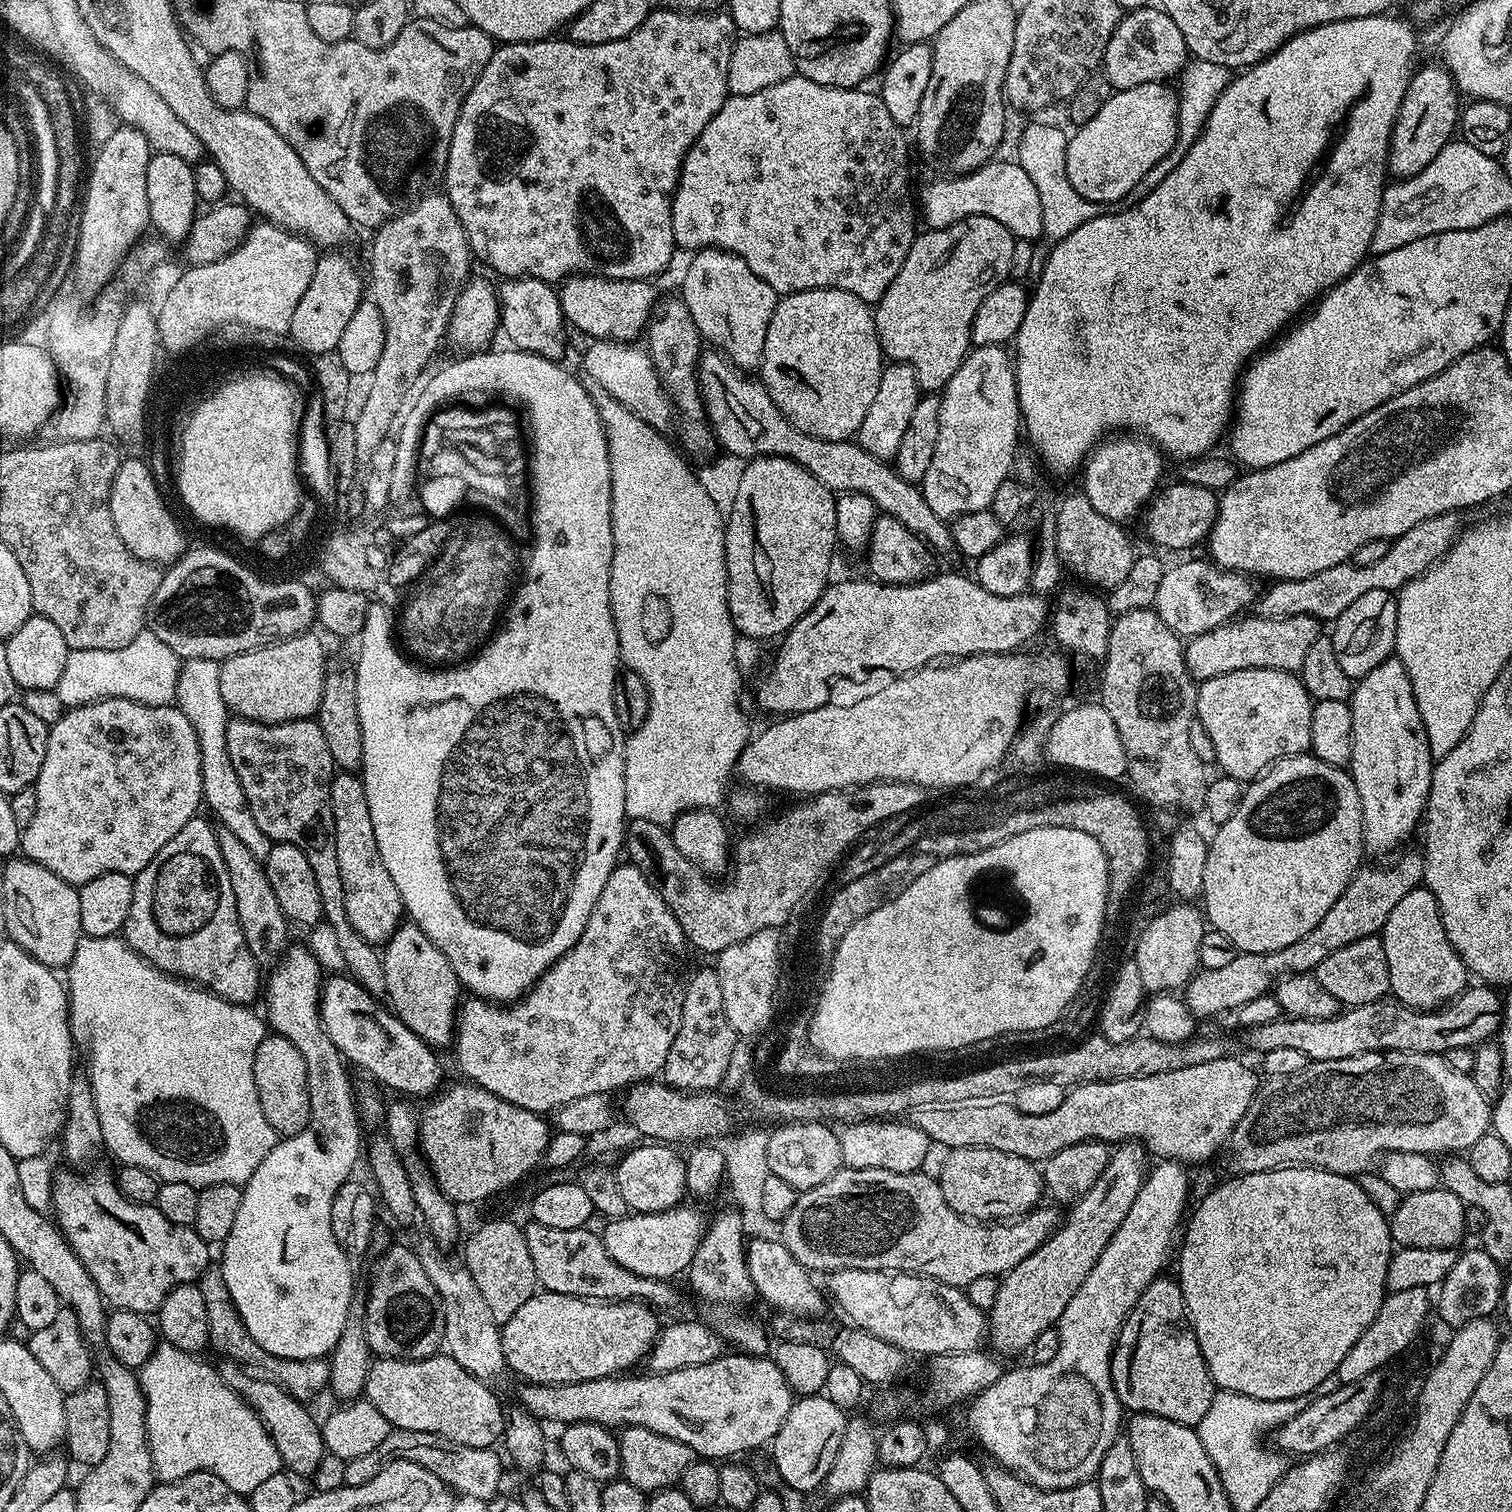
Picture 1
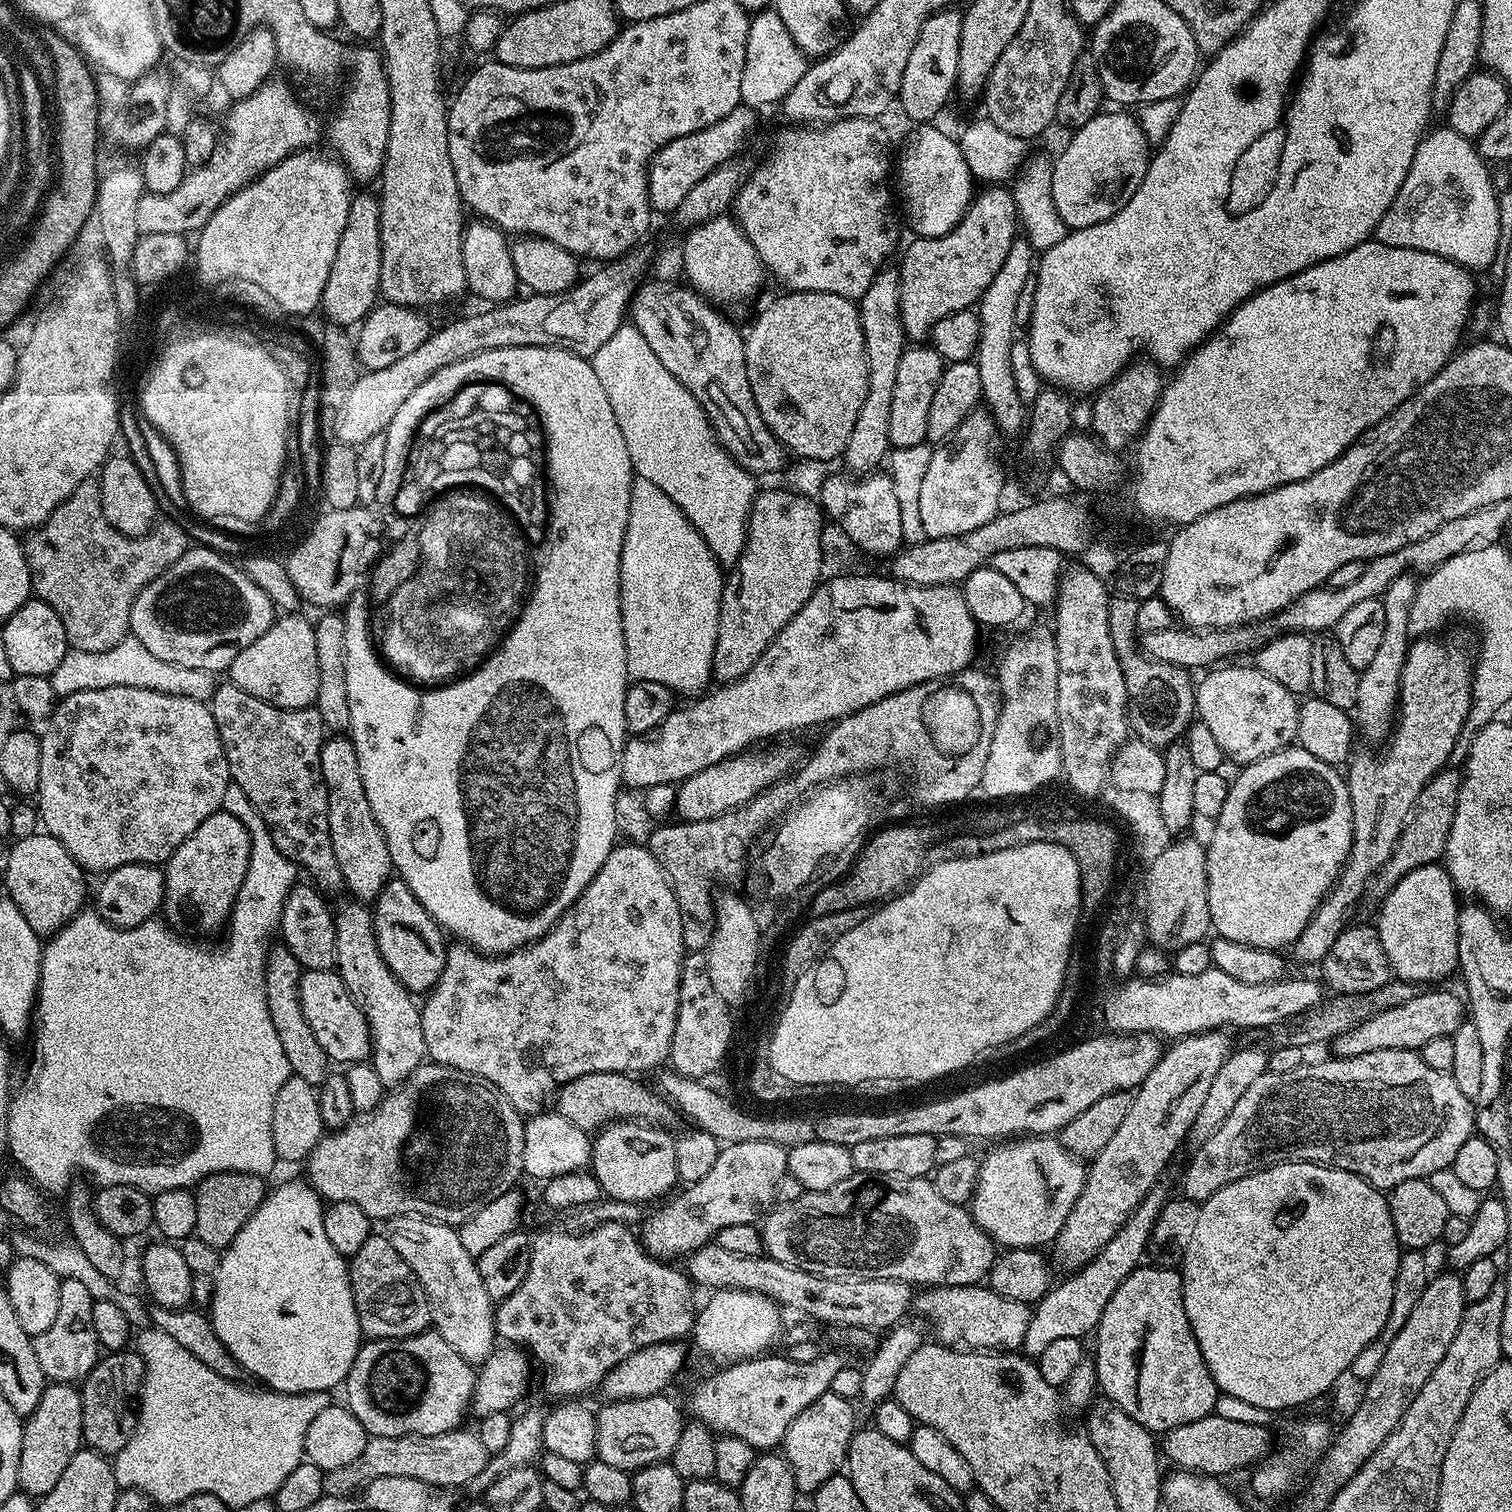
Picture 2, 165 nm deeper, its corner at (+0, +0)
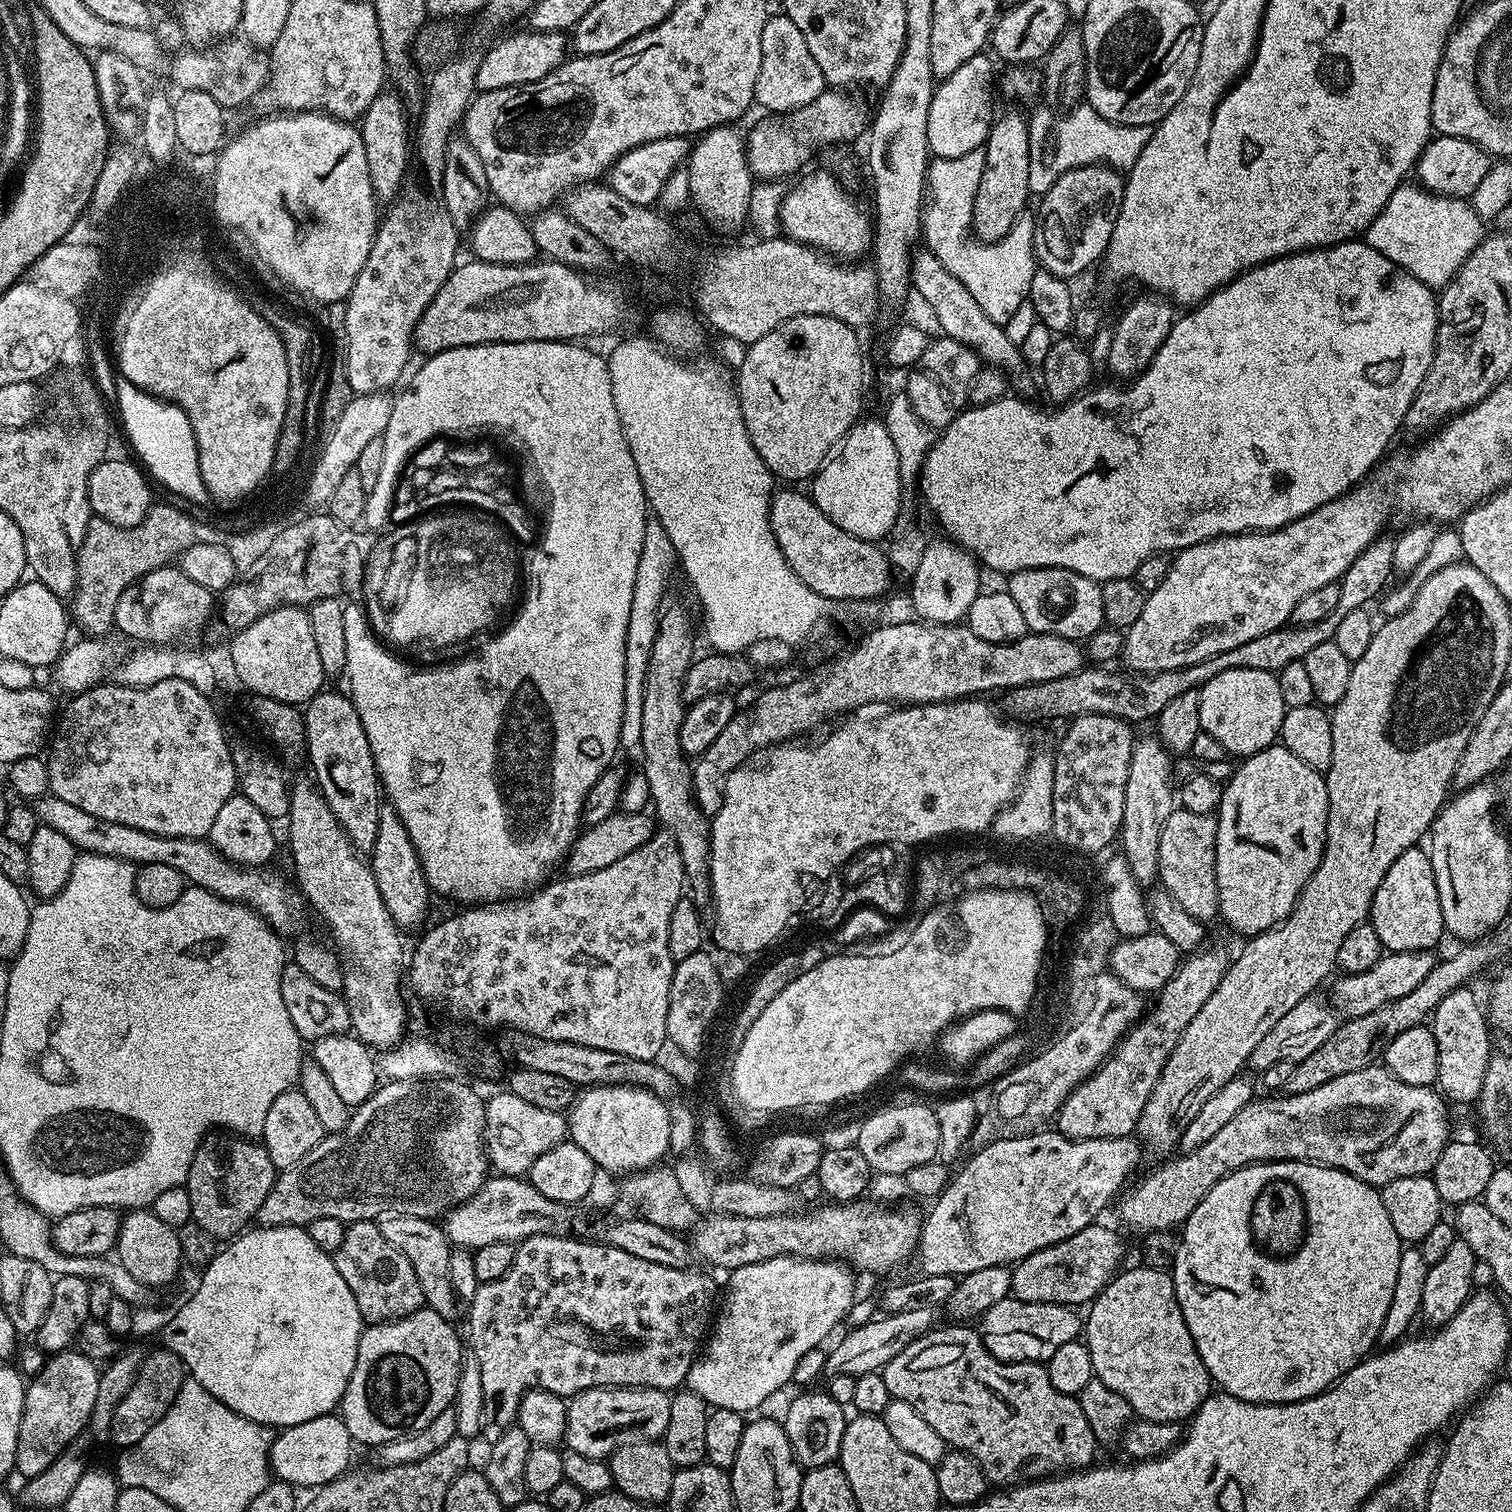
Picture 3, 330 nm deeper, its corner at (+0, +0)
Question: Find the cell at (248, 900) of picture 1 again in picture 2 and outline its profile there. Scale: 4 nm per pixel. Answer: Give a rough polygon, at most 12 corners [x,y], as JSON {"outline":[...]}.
{"outline":[[268,953],[266,1006],[292,1075],[313,1086],[330,1072],[299,1000],[300,963]]}

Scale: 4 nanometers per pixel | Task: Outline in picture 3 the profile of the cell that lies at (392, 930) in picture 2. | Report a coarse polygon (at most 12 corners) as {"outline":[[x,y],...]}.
{"outline":[[380,806],[374,882],[402,930],[428,916],[428,879],[398,818]]}

